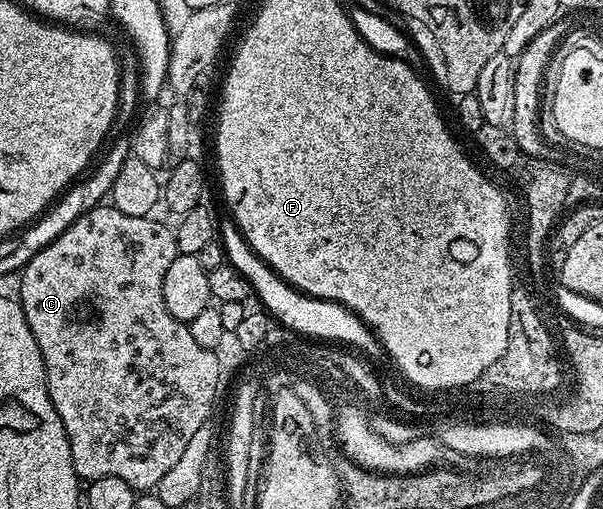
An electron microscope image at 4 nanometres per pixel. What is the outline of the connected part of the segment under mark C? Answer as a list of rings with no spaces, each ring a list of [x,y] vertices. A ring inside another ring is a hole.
[[[111,204],[97,206],[94,210],[89,210],[83,216],[79,216],[79,220],[75,220],[75,224],[68,226],[64,232],[50,244],[50,246],[44,246],[44,248],[42,248],[41,251],[30,260],[24,270],[20,271],[19,274],[19,278],[21,278],[21,294],[19,293],[19,301],[23,308],[23,312],[25,313],[27,324],[35,336],[35,344],[39,344],[39,352],[43,356],[43,364],[45,365],[45,383],[47,384],[49,395],[51,396],[51,404],[55,404],[55,412],[59,412],[59,420],[63,420],[63,428],[69,437],[69,443],[71,444],[71,460],[73,461],[73,467],[75,468],[78,479],[94,482],[103,476],[119,476],[119,480],[127,480],[127,484],[131,484],[134,491],[137,492],[149,492],[157,487],[163,476],[165,476],[166,473],[178,463],[178,459],[182,458],[182,453],[186,451],[191,436],[202,427],[205,421],[214,417],[215,413],[213,413],[213,405],[217,402],[217,385],[223,380],[223,373],[221,372],[219,362],[216,359],[215,350],[202,348],[202,346],[200,346],[191,336],[188,325],[179,320],[175,320],[175,316],[171,316],[171,312],[167,312],[167,308],[163,304],[163,276],[167,276],[167,268],[171,268],[171,260],[177,258],[177,236],[170,227],[168,230],[163,223],[156,222],[155,219],[156,217],[153,216],[147,218],[127,216],[124,212],[116,210]]]

